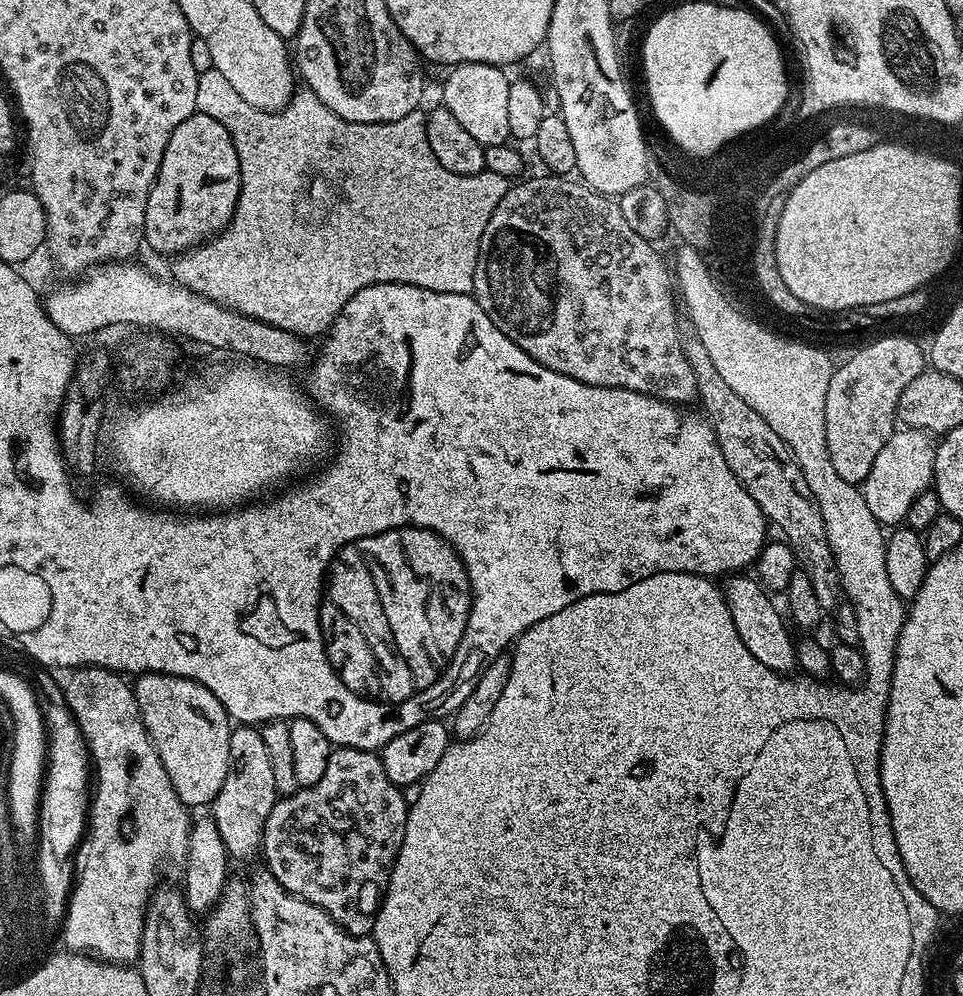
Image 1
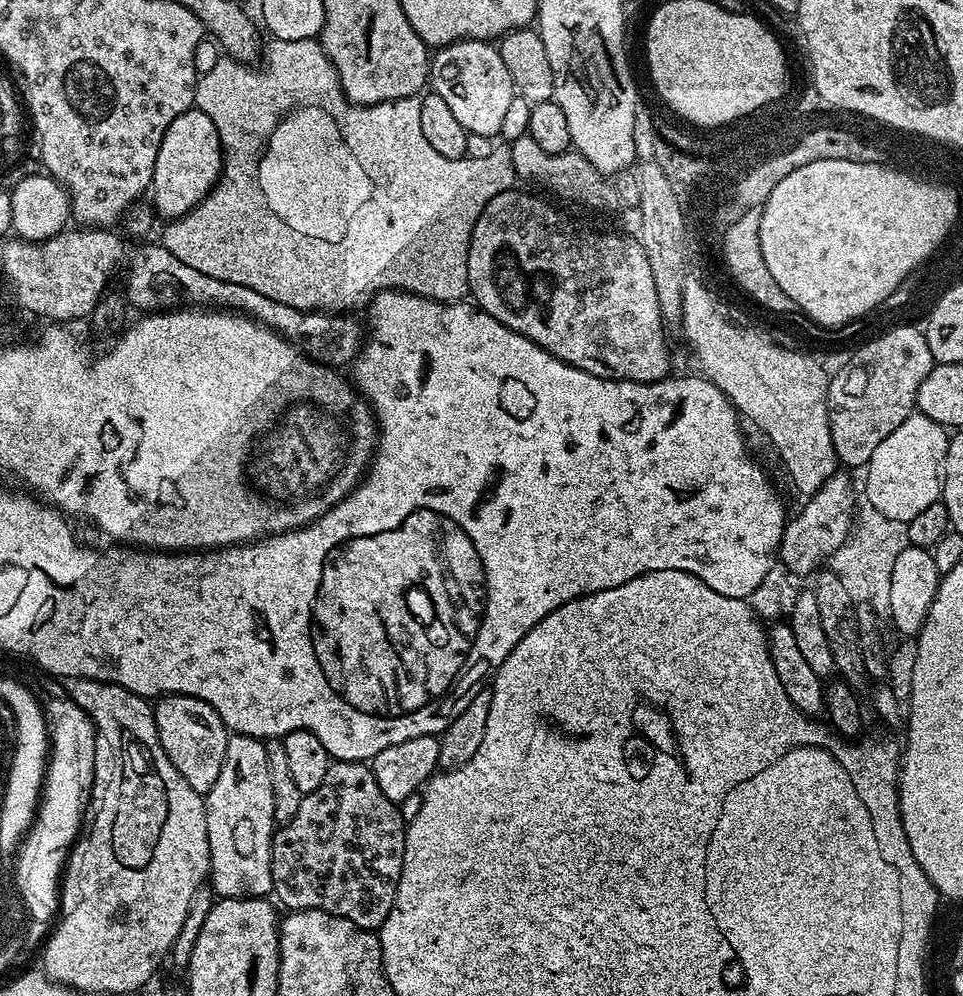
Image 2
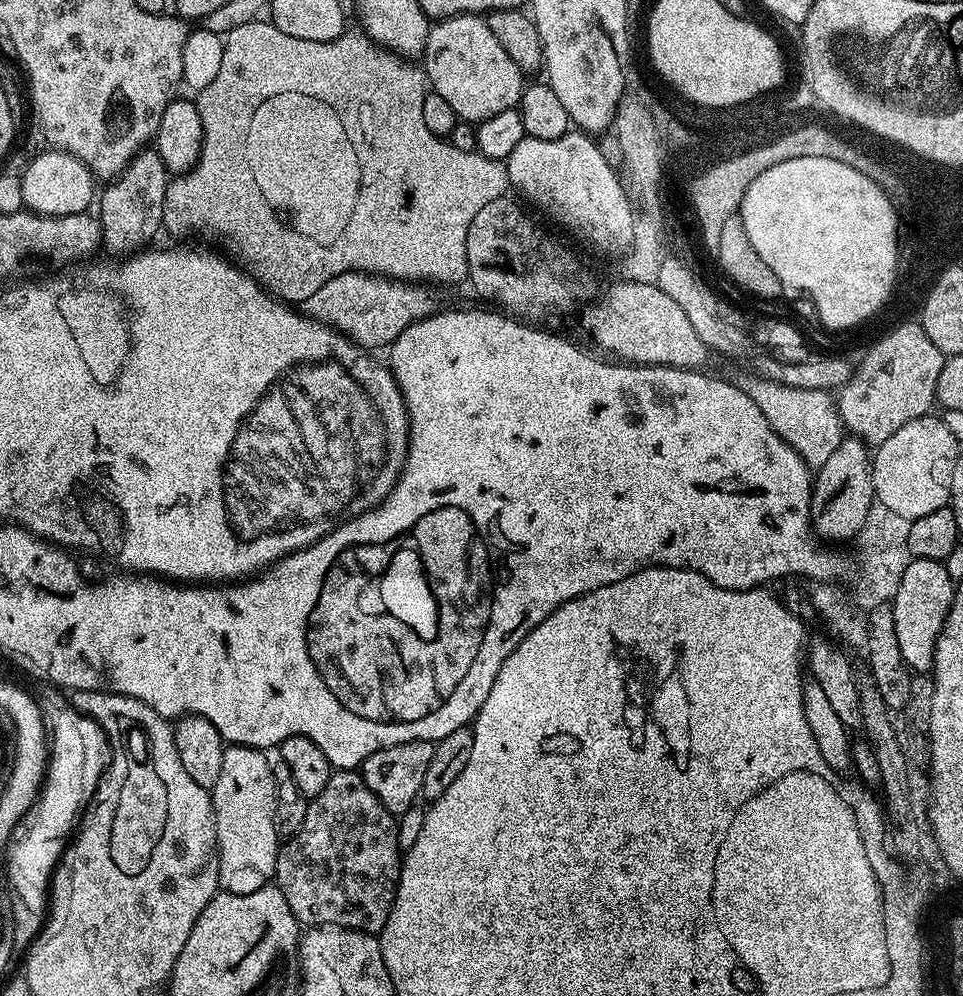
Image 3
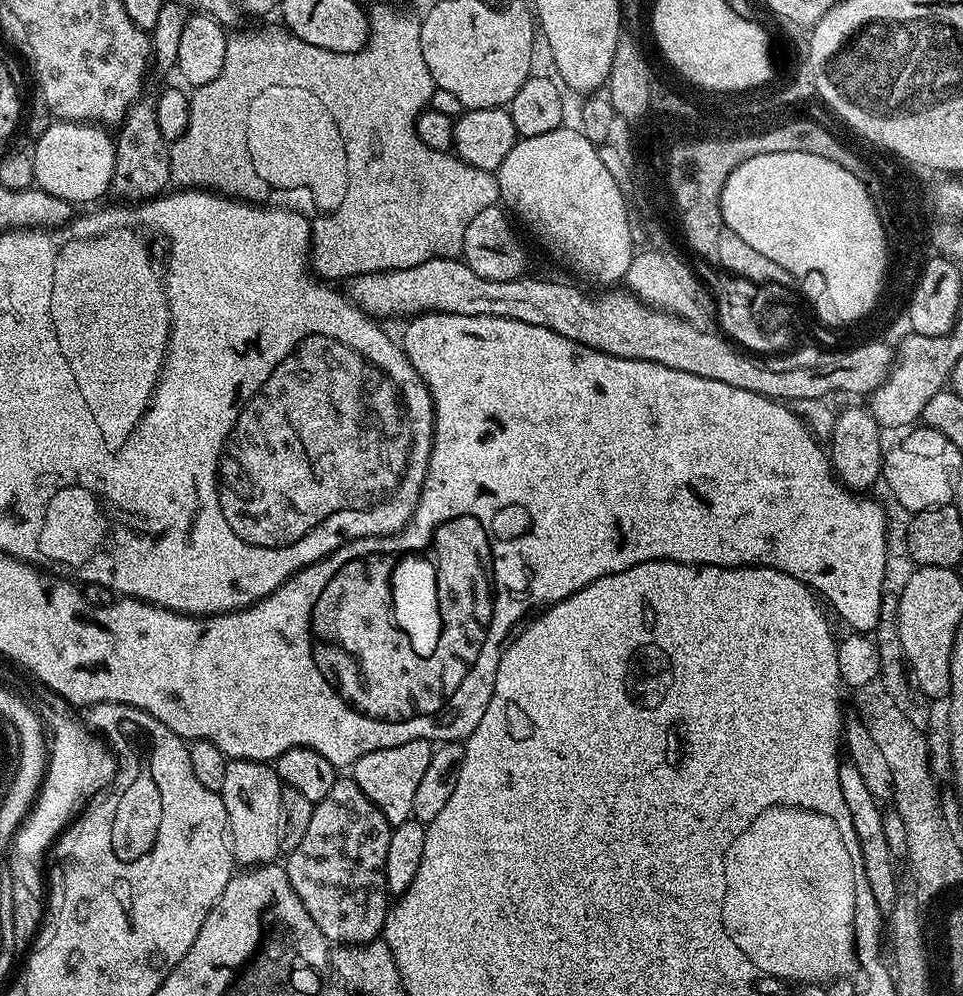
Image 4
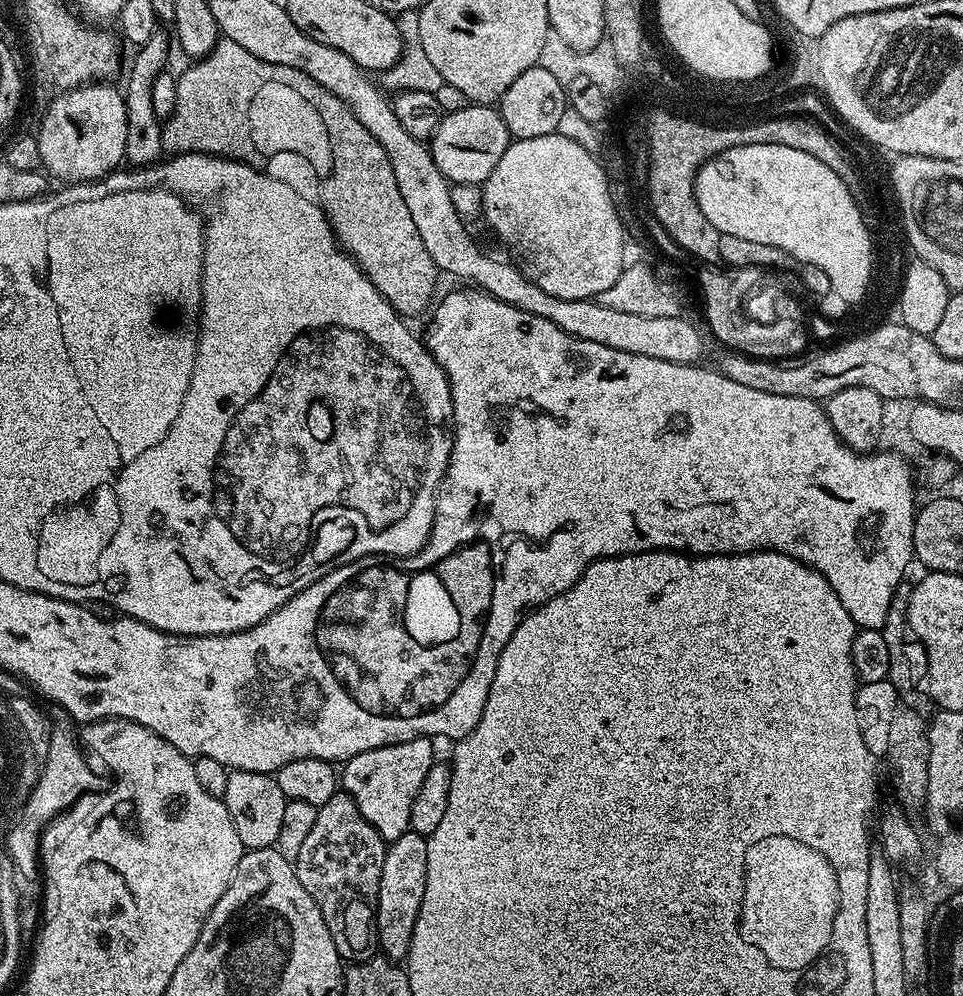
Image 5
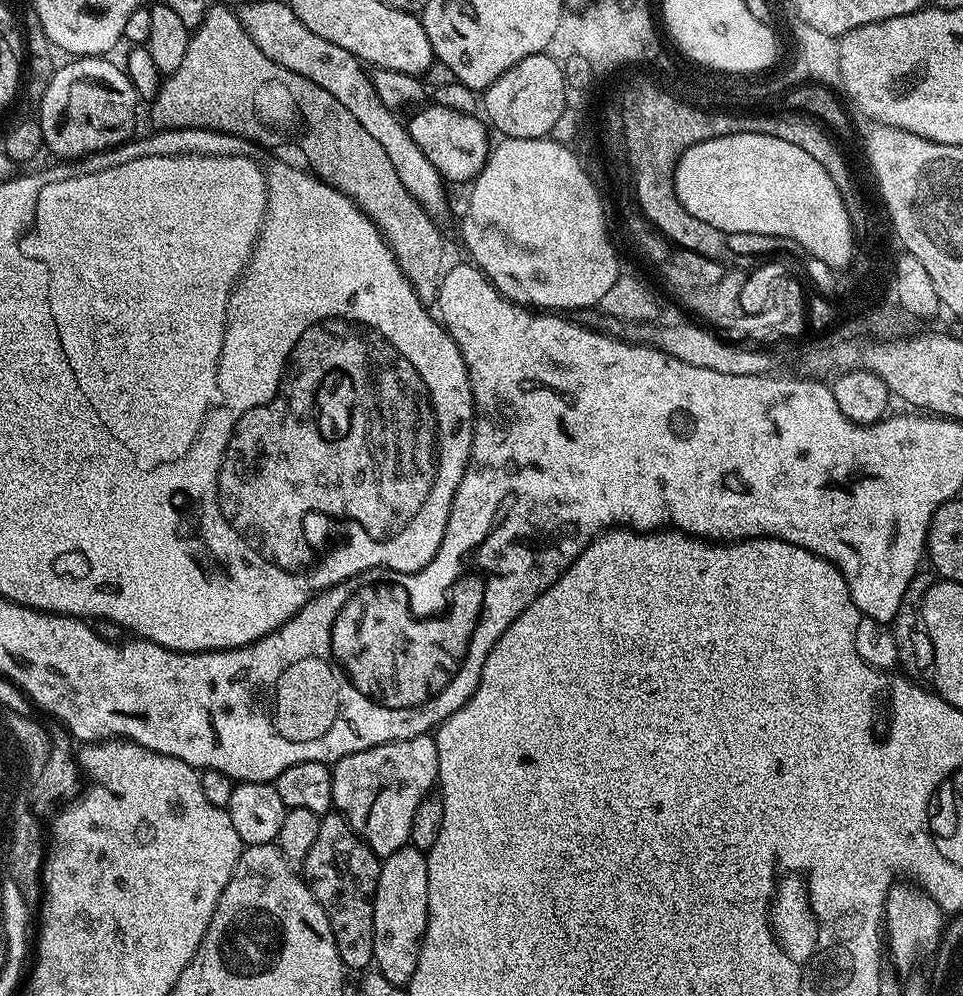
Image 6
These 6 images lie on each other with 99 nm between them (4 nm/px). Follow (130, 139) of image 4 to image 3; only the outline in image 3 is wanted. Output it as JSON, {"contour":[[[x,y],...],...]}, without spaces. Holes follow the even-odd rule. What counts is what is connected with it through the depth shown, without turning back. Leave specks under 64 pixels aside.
{"contour":[[[145,146],[127,168],[105,187],[108,189],[99,193],[100,240],[109,257],[127,258],[151,245],[156,235],[161,235],[164,226],[162,202],[166,198],[169,179],[168,168],[156,153],[155,147]]]}

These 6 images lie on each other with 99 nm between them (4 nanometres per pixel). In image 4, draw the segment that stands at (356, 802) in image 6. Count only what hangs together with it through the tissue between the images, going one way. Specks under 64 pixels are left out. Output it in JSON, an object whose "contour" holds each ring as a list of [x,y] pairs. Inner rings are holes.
{"contour":[[[411,740],[402,742],[402,746],[374,750],[370,754],[362,754],[362,758],[350,765],[350,776],[362,794],[382,810],[388,823],[395,826],[413,819],[414,793],[418,791],[418,782],[422,782],[422,774],[426,774],[426,766],[430,766],[433,751],[434,744],[430,740]]]}

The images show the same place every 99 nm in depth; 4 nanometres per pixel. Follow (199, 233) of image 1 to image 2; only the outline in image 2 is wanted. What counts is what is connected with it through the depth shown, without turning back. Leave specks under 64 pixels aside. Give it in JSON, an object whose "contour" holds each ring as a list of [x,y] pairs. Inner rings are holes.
{"contour":[[[195,106],[178,114],[166,130],[162,146],[158,146],[158,162],[154,162],[150,197],[155,215],[164,216],[165,221],[185,216],[215,186],[223,167],[224,152],[220,149],[218,130],[214,130],[214,122],[210,122],[210,114]]]}

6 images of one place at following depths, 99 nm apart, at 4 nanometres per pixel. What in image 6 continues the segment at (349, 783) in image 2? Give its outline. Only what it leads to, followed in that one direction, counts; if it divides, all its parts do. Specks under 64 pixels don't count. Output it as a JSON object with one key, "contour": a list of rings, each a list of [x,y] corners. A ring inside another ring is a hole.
{"contour":[[[333,810],[320,816],[318,834],[314,838],[314,846],[310,846],[310,854],[306,854],[302,875],[330,922],[338,954],[348,970],[367,969],[373,963],[372,903],[380,862],[381,857],[375,856],[367,848],[339,812]]]}

